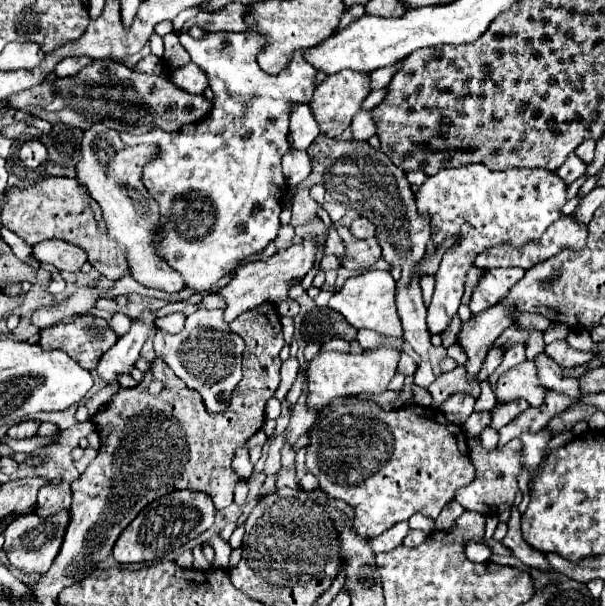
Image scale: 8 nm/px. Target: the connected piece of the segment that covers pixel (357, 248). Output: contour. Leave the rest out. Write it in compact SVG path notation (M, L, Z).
M338 227L338 235L346 247L346 253L342 259L342 265L346 269L354 269L354 271L370 269L380 259L382 253L380 253L380 245L376 237L358 239L350 233L348 227Z

